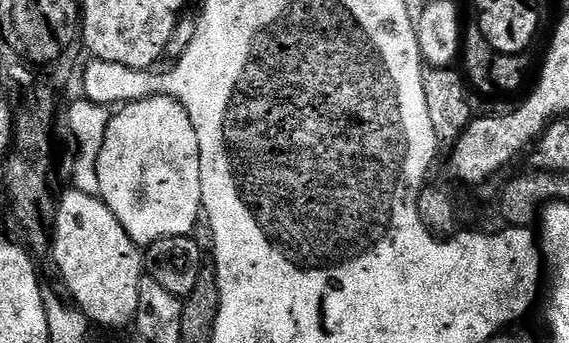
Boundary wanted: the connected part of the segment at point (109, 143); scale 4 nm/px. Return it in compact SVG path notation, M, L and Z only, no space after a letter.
M153 95L147 100L137 100L120 107L112 115L111 122L105 130L105 142L101 146L101 154L97 158L97 180L101 182L99 196L107 204L109 210L116 215L117 221L125 228L129 238L135 244L146 246L157 242L161 238L191 236L194 233L195 223L198 220L200 223L203 206L203 199L201 198L201 158L199 157L197 130L193 130L193 122L189 118L189 114L179 105L179 101L172 96Z

